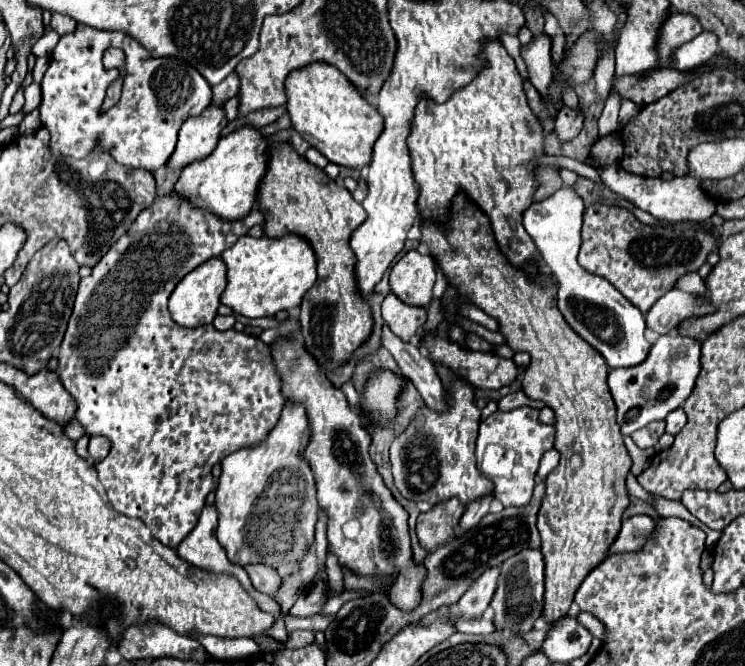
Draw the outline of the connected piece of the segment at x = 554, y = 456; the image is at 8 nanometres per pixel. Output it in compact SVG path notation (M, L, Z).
M556 449L546 451L546 453L542 455L540 467L538 467L538 477L540 477L540 479L546 479L546 475L548 475L556 465L558 465L558 459L560 459L560 455L558 455Z

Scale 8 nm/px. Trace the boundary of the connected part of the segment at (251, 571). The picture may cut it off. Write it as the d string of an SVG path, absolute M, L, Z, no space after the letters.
M252 565L252 567L244 567L254 589L266 595L274 595L278 591L280 585L280 575L272 569L272 567L264 567L264 565Z

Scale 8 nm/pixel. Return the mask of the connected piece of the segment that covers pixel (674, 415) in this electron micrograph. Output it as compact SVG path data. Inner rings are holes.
M682 407L668 413L668 417L666 417L666 433L676 435L684 425L686 425L686 413L682 411Z

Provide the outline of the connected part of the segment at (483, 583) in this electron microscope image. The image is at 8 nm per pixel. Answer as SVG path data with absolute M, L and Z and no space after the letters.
M492 567L492 569L484 571L484 575L480 575L480 579L476 579L476 583L472 583L472 587L468 587L468 591L458 601L458 611L462 613L462 617L466 617L466 619L482 617L482 613L490 605L492 595L496 591L498 575L500 575L500 569Z

